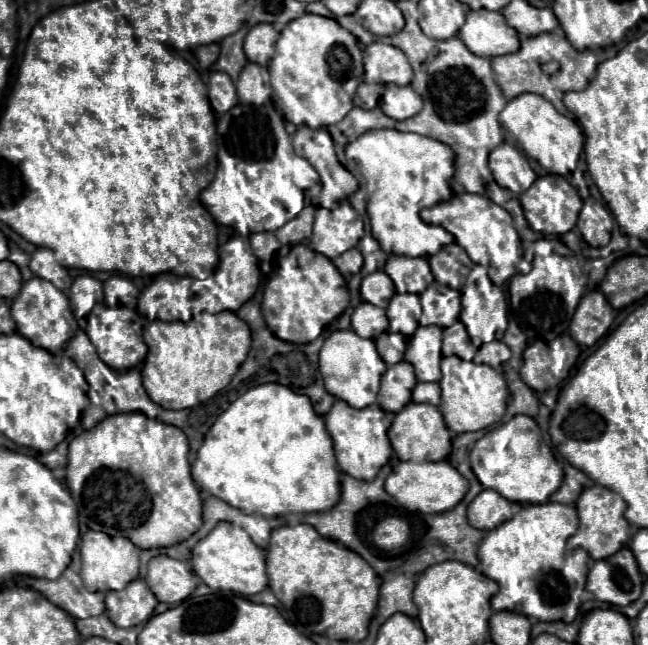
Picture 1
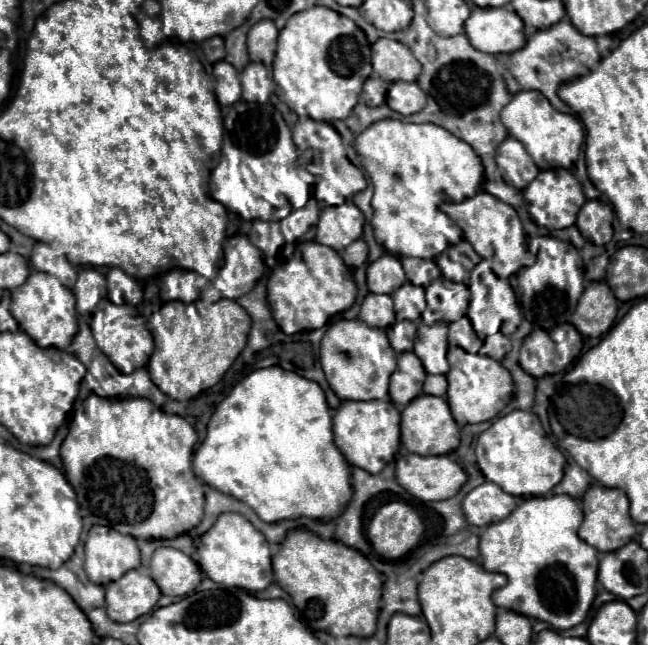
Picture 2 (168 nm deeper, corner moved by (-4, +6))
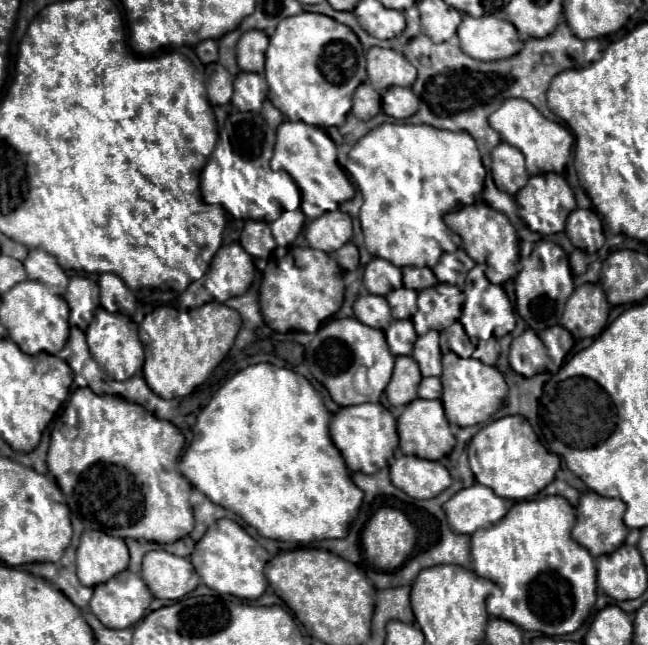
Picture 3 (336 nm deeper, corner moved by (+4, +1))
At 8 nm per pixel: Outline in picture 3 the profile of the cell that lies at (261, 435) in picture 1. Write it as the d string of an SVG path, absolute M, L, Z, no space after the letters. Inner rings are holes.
M257 363L251 365L243 371L239 371L235 377L231 377L209 401L209 405L199 413L197 423L193 427L193 441L187 447L187 451L183 453L181 461L179 461L179 471L189 479L189 483L199 489L201 493L205 493L213 503L233 511L235 515L239 515L243 521L247 521L247 525L255 527L257 533L261 537L269 537L269 539L279 539L279 541L297 541L297 543L311 543L315 539L335 539L335 537L345 537L349 523L355 519L357 509L363 501L363 491L359 487L353 485L351 481L351 473L341 457L341 453L335 449L331 437L329 437L329 419L331 413L325 409L319 393L313 389L313 385L303 377L293 373L291 369L283 369L283 367L275 367L271 363Z

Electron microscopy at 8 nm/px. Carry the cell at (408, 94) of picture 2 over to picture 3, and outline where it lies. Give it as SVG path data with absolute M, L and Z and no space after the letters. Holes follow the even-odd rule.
M391 87L383 95L383 111L395 119L407 119L419 109L419 99L409 87Z

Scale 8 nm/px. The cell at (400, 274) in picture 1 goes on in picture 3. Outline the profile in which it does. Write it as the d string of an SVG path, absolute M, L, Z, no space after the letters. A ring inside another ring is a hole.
M403 267L401 271L403 271L403 285L407 289L421 291L437 285L437 277L429 267Z

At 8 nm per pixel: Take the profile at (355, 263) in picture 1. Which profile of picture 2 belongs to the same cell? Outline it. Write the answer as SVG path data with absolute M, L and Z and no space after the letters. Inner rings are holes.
M359 238L355 240L355 244L349 244L343 252L341 252L341 258L347 266L351 268L359 268L359 266L365 266L367 262L367 244Z

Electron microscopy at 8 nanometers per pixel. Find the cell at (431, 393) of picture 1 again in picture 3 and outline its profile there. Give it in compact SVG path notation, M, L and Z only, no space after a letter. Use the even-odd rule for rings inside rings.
M425 377L419 385L421 399L441 399L441 381L439 377Z

